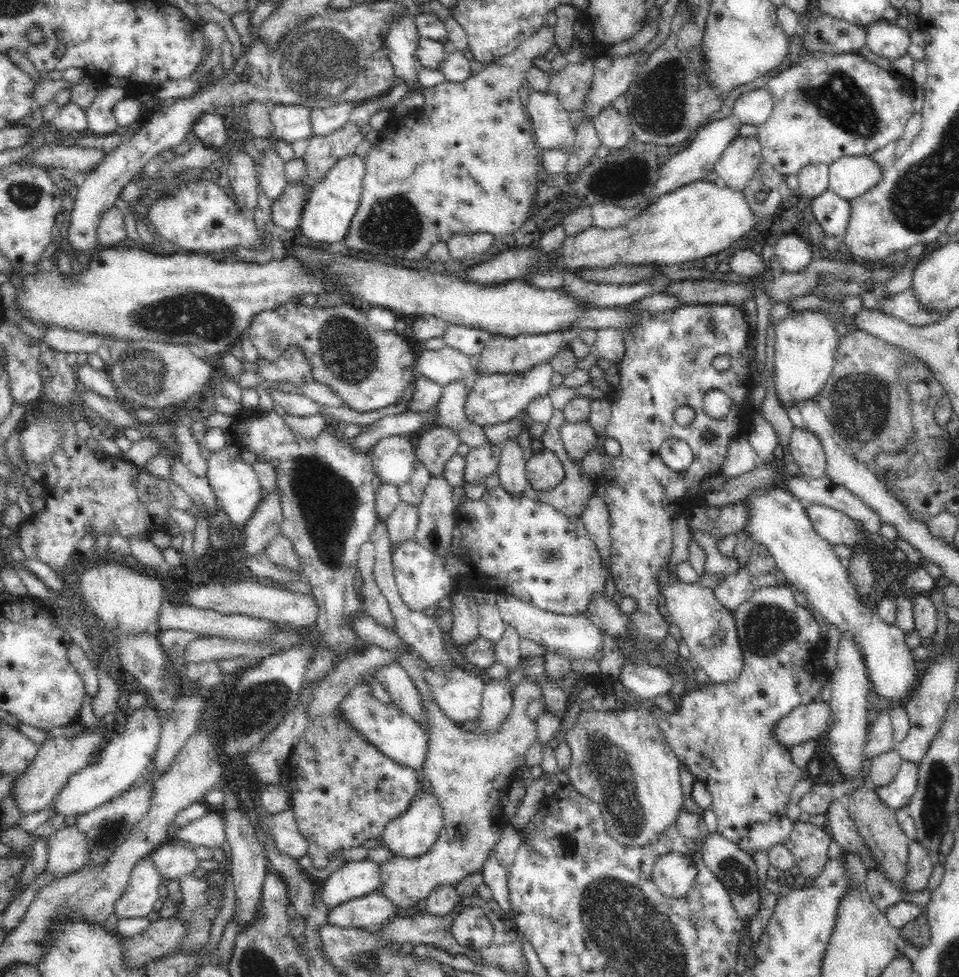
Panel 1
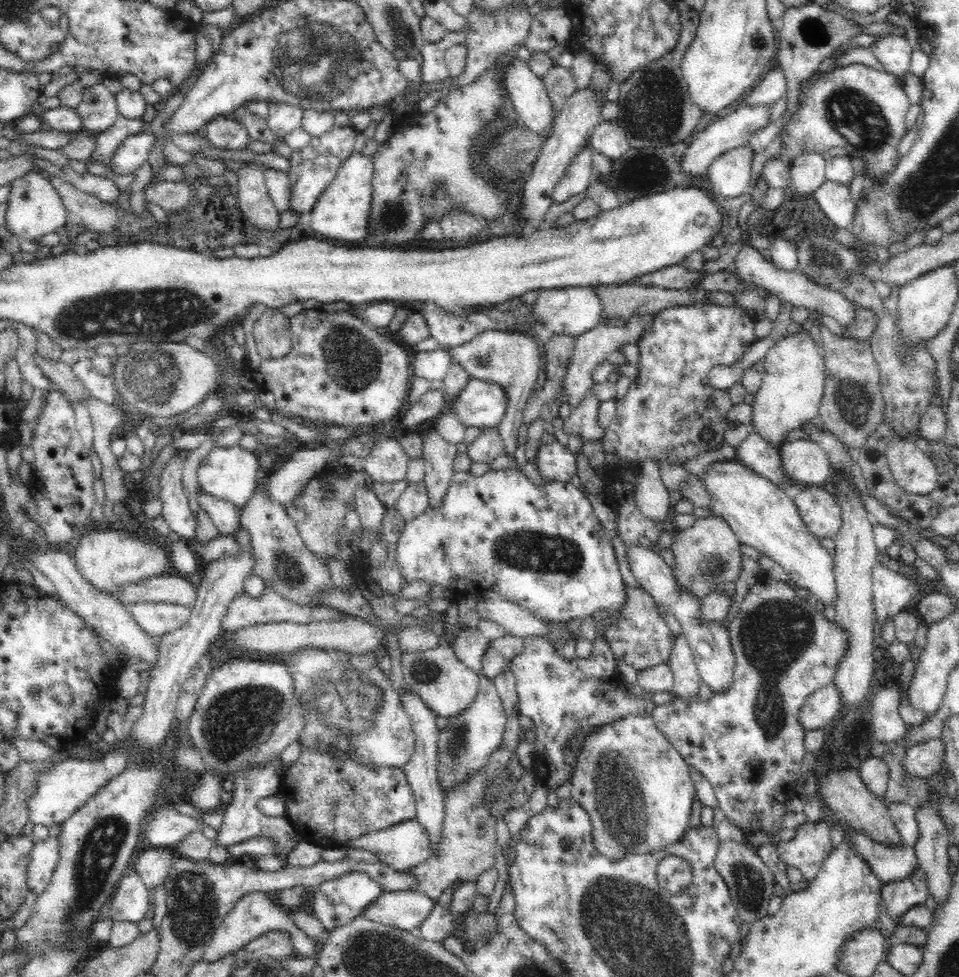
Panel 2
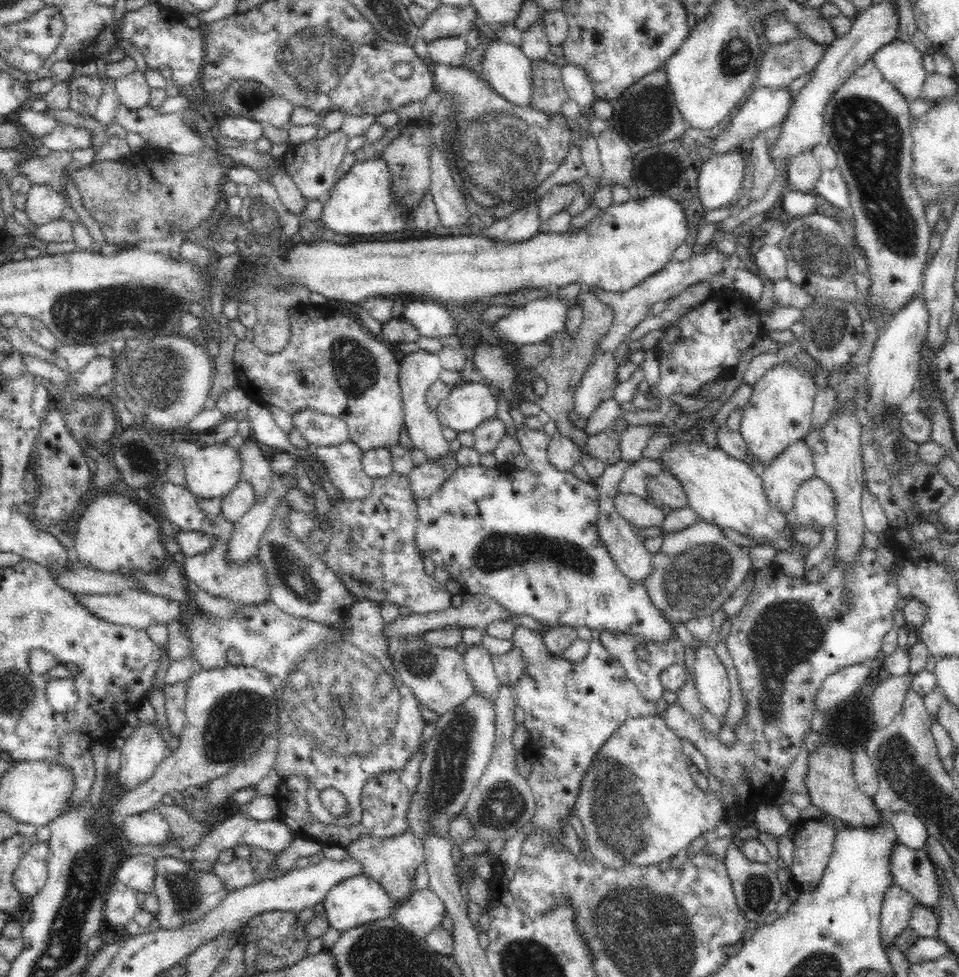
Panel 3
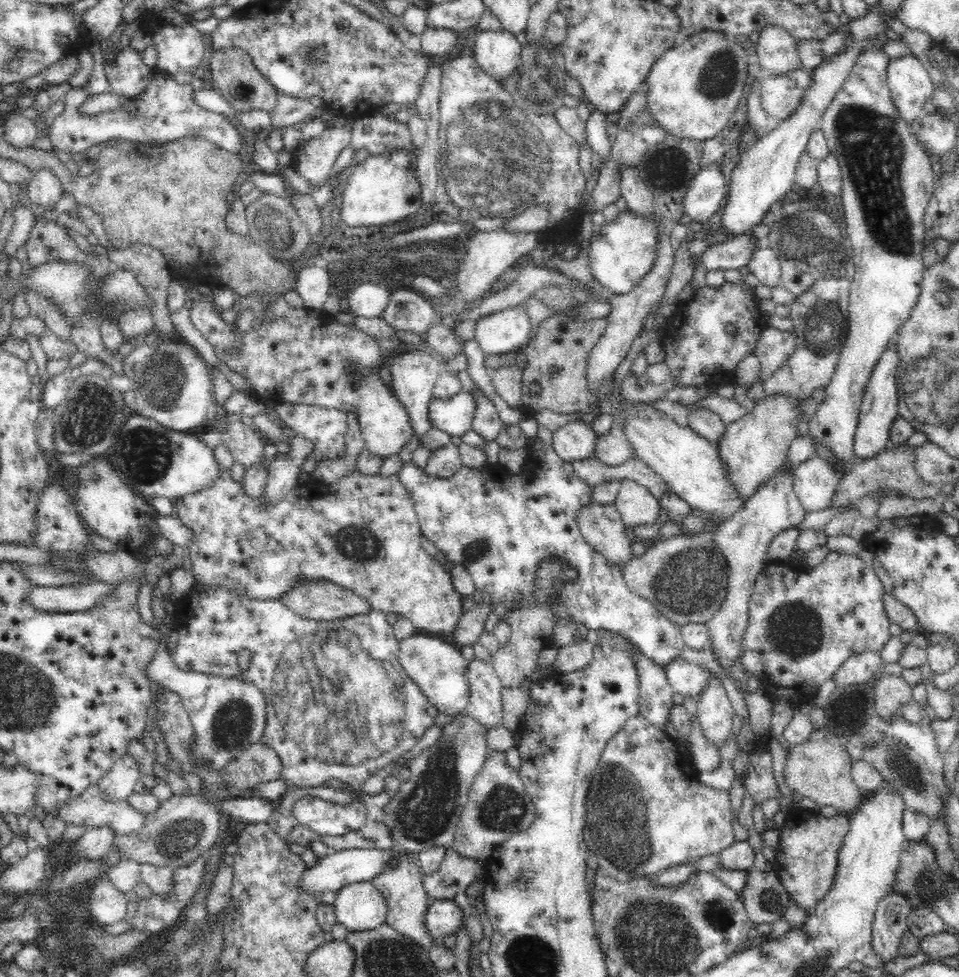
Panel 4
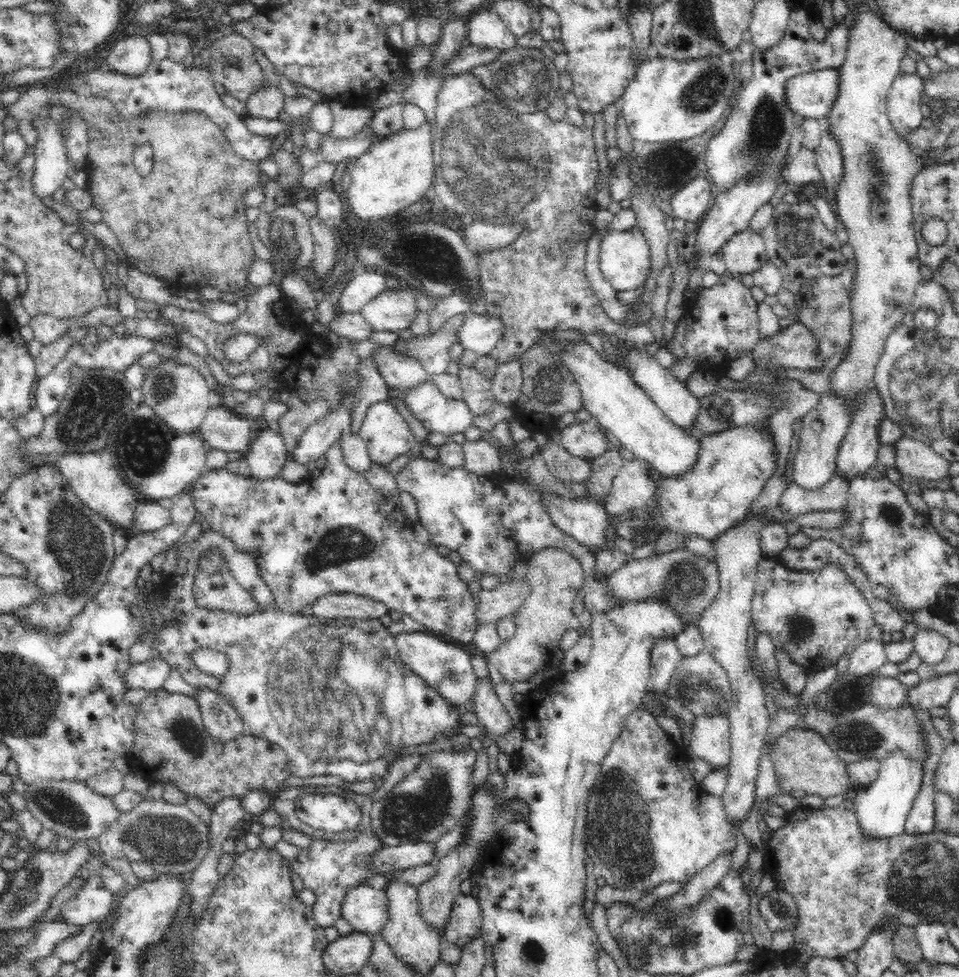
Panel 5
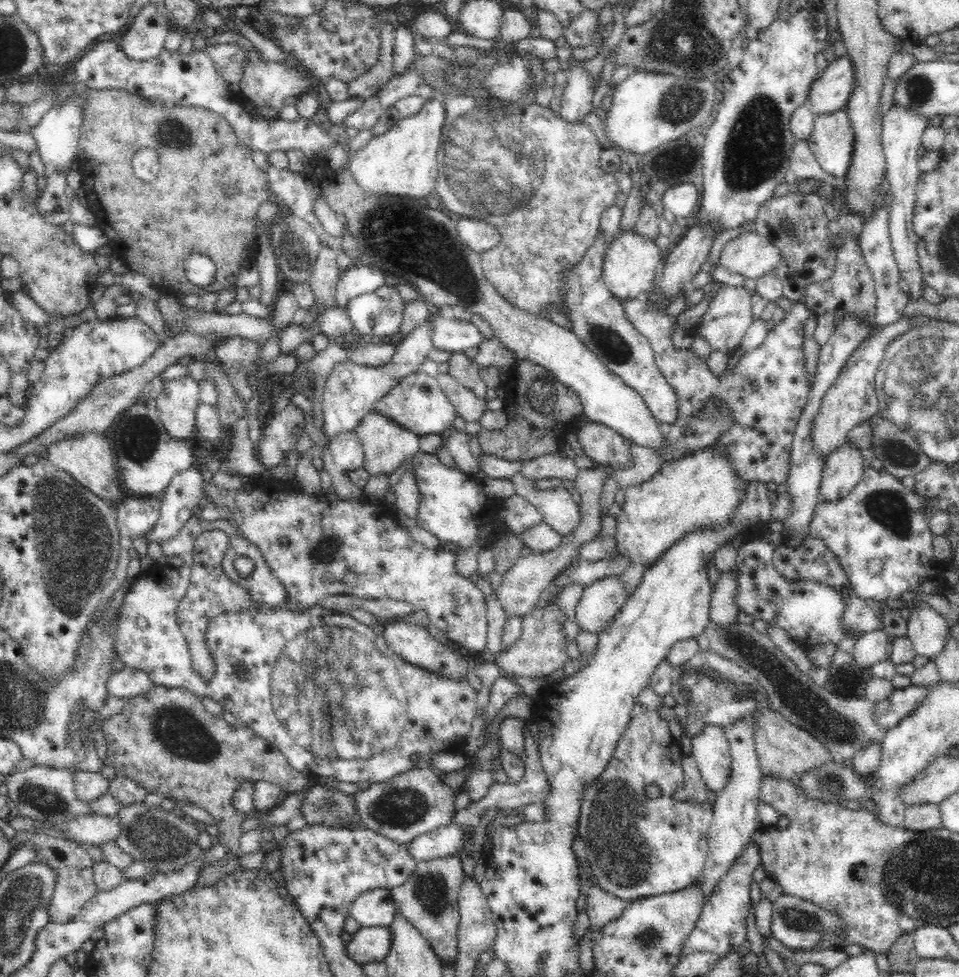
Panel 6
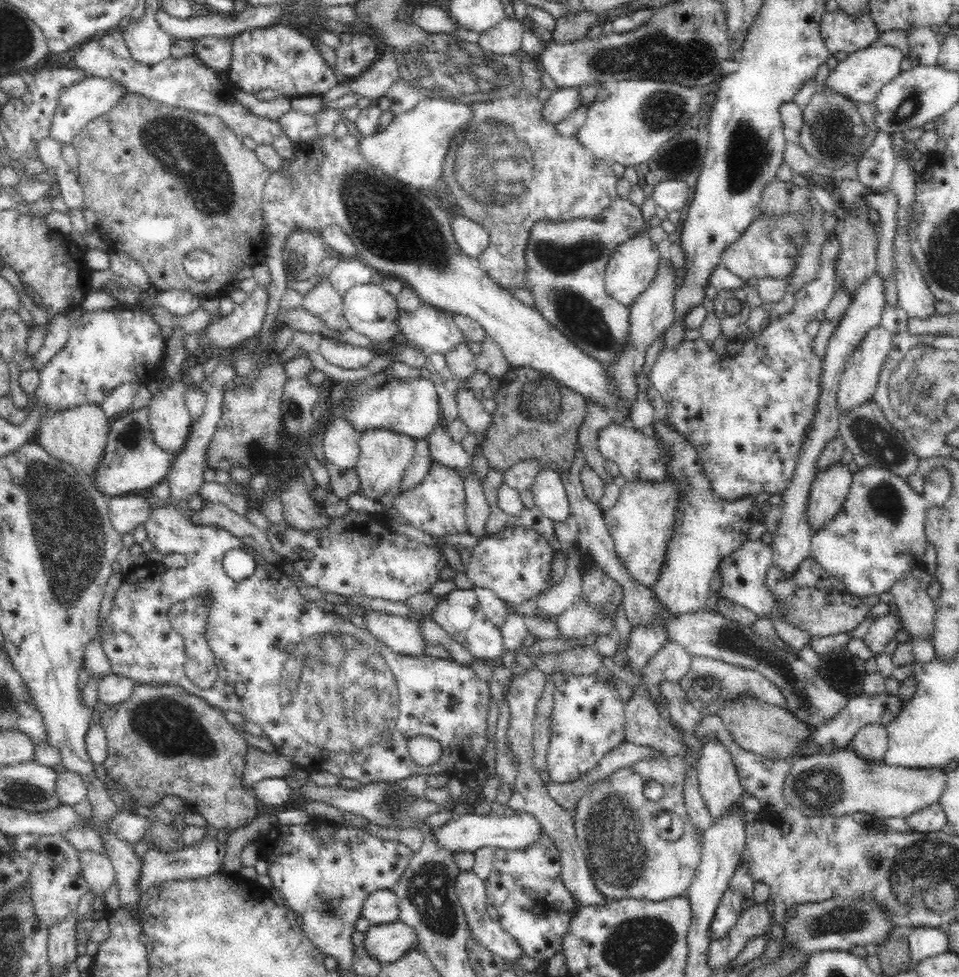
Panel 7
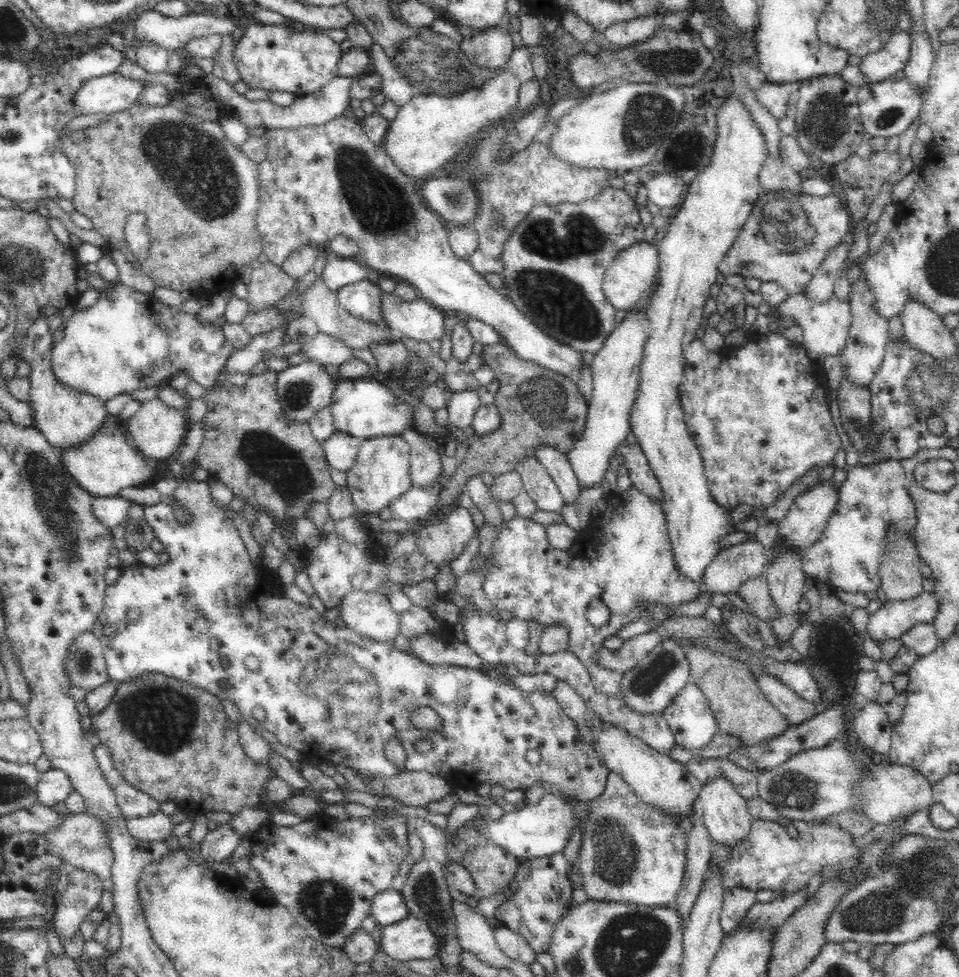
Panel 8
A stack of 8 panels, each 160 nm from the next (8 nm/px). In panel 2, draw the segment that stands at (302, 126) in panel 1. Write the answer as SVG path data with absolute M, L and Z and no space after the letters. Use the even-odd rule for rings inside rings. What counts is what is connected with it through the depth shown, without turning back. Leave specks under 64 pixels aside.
M250 102L243 111L250 111L256 114L256 116L260 116L262 120L266 121L276 140L278 139L283 142L285 142L287 134L303 126L304 109L298 106L290 106L282 102Z

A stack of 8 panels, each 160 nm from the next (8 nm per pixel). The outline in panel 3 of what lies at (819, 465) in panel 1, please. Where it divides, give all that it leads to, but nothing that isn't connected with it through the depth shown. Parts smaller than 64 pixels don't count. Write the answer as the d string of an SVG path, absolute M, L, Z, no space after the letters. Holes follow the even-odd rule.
M801 439L788 446L783 454L761 470L760 476L768 501L786 515L791 515L795 494L800 486L810 478L816 478L816 460L806 442Z

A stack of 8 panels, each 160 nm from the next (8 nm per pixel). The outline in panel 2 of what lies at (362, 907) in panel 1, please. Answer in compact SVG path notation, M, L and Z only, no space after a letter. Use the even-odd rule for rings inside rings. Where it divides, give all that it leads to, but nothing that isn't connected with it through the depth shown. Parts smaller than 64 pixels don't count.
M383 891L376 901L360 912L360 916L365 920L417 933L435 901L418 891Z

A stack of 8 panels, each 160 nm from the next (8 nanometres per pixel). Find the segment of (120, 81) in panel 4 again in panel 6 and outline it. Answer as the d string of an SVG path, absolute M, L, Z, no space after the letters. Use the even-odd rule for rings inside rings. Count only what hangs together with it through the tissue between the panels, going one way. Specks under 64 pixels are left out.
M146 4L133 18L130 28L122 36L119 48L132 60L156 58L164 49L169 25L153 4Z

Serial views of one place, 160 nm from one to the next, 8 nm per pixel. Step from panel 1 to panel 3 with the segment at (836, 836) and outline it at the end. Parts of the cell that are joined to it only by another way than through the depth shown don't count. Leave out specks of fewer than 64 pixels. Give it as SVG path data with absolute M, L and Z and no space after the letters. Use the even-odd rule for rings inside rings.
M897 841L888 854L888 869L892 882L913 894L918 904L938 907L942 889L925 848L911 849Z

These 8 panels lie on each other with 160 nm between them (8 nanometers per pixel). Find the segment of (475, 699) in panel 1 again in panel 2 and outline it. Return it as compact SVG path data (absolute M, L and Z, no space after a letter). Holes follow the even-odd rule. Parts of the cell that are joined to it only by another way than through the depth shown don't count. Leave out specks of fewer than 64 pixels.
M450 644L431 649L404 653L401 656L403 676L409 688L417 694L437 716L450 718L463 713L475 701L479 689L479 674L470 670L457 656Z

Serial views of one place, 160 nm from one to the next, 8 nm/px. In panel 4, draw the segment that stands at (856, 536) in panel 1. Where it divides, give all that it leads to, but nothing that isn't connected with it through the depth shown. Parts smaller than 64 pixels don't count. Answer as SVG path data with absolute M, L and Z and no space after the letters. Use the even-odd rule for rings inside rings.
M812 456L796 466L794 475L794 491L806 513L832 508L841 478L825 458Z

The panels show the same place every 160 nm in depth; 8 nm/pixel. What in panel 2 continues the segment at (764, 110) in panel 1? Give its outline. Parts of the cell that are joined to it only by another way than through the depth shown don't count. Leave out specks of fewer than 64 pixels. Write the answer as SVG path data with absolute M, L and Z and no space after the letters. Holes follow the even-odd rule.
M777 63L775 68L770 69L761 80L753 86L752 92L747 96L742 106L764 106L771 107L778 103L786 93L786 79L783 70Z

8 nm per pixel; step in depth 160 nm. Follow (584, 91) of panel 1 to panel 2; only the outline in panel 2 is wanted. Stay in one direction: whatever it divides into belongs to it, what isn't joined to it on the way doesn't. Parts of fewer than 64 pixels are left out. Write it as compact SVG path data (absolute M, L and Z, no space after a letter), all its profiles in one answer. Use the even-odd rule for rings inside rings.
M555 64L542 79L548 92L548 97L550 97L552 105L554 105L554 112L562 110L570 96L573 96L579 89L571 68Z

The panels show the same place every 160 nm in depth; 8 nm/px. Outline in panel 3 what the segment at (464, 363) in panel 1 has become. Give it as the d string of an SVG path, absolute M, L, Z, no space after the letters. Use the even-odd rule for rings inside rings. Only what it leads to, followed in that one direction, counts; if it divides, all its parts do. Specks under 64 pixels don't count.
M425 349L418 352L411 352L401 355L399 381L403 396L403 409L405 412L404 422L409 432L409 439L413 443L413 450L422 451L428 461L444 461L455 456L451 451L450 444L444 437L443 426L434 411L426 407L424 394L434 381L437 380L439 372L443 369L441 360L435 353L430 353Z

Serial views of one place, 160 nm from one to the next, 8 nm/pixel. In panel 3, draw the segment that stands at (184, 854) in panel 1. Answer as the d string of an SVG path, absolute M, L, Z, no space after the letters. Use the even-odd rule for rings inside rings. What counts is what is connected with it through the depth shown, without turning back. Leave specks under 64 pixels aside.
M136 854L121 858L115 868L114 880L131 886L143 896L154 893L155 859L150 855Z

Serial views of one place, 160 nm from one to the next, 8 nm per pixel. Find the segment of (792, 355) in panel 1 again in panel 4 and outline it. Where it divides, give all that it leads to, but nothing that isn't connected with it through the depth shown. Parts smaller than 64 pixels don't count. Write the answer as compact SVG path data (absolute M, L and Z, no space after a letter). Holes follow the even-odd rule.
M781 392L768 394L752 400L750 410L744 416L725 426L724 438L717 448L728 467L732 485L736 485L743 498L755 494L785 464L790 446L804 426L801 401L802 398Z

